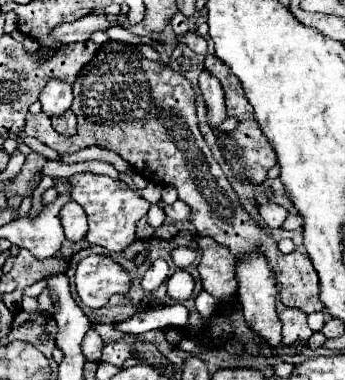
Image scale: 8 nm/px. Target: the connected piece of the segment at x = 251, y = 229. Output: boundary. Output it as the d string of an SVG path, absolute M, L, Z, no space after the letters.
M108 40L78 72L72 90L72 112L78 120L74 136L58 134L44 112L28 112L24 134L40 140L60 156L74 154L88 146L100 146L120 154L146 180L160 186L174 186L178 190L178 200L192 208L198 236L214 238L234 256L262 250L276 274L284 306L300 308L306 314L326 310L318 298L318 274L310 258L300 252L282 254L278 244L248 216L240 204L198 130L196 90L180 70L144 58L140 46L136 44Z

